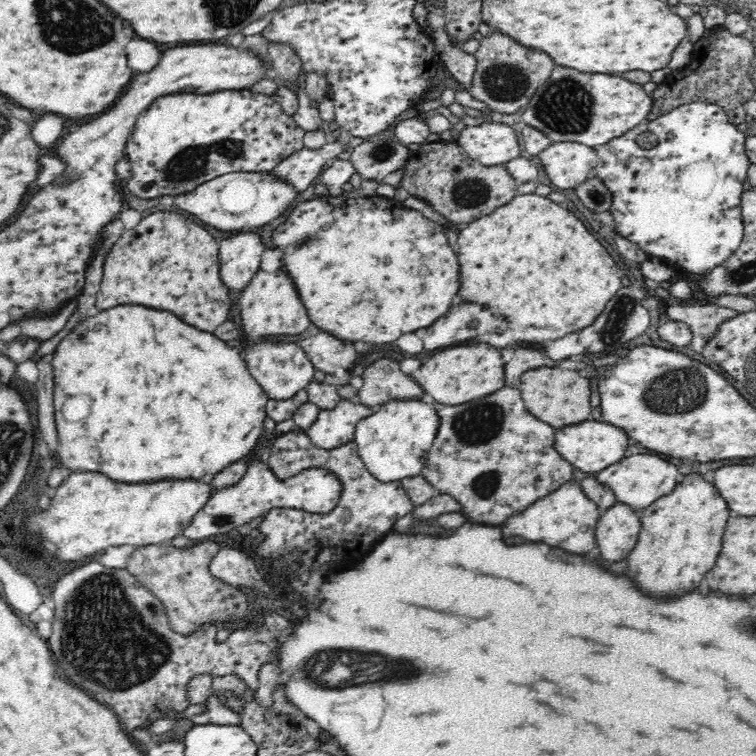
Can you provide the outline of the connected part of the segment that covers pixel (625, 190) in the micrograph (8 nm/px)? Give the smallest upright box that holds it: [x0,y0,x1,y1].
[594,102,751,275]

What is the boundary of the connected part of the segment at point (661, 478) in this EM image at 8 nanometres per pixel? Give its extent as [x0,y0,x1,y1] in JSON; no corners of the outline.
[596,454,682,512]

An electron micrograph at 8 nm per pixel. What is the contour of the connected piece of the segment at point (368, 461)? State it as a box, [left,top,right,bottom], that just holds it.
[354,399,440,483]

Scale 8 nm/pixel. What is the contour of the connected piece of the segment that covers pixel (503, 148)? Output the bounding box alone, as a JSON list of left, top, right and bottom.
[457,118,520,165]

